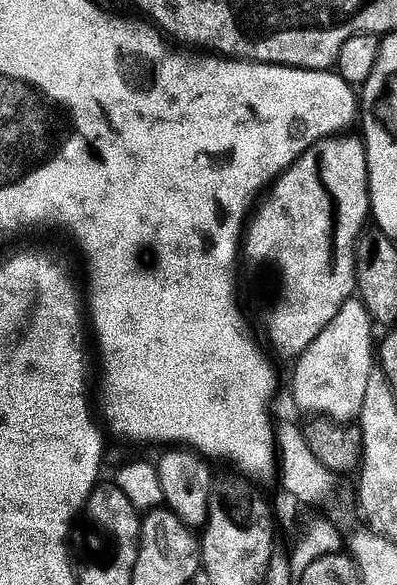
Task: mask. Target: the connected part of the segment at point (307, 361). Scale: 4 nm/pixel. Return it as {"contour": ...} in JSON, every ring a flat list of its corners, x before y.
{"contour":[[351,300,340,308,336,320,316,336,316,340,297,359,298,367,294,370,292,387,296,396,296,403,306,416,321,416,336,422,353,423,362,413,364,392,368,389,368,376,376,369,376,338,374,342,376,324,370,318,366,305,360,300]]}

